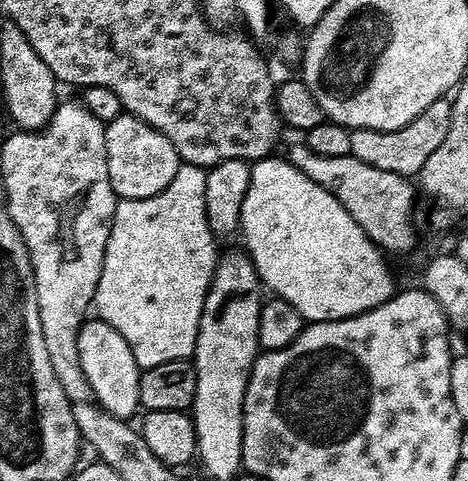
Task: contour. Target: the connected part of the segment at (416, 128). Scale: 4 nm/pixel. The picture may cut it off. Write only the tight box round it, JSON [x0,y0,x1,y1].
[350,97,452,177]

